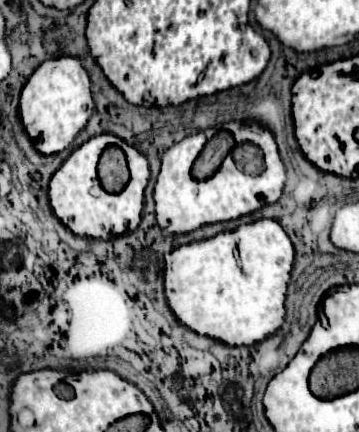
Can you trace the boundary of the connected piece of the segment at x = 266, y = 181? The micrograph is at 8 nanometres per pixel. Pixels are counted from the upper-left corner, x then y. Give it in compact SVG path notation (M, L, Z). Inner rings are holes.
M226 123L222 129L232 131L234 141L244 143L256 143L264 151L264 173L258 177L244 175L238 171L232 163L232 157L226 157L226 161L220 167L220 175L212 175L206 181L196 181L190 175L190 169L200 155L202 147L208 141L206 131L200 131L196 135L184 137L180 143L172 145L164 155L162 155L162 169L158 173L158 181L154 187L155 217L162 231L168 235L180 235L180 233L190 233L194 229L200 229L202 225L212 225L212 223L222 223L222 221L232 221L242 215L250 215L264 205L272 205L280 199L286 171L284 163L278 155L278 147L274 141L274 135L260 123Z

